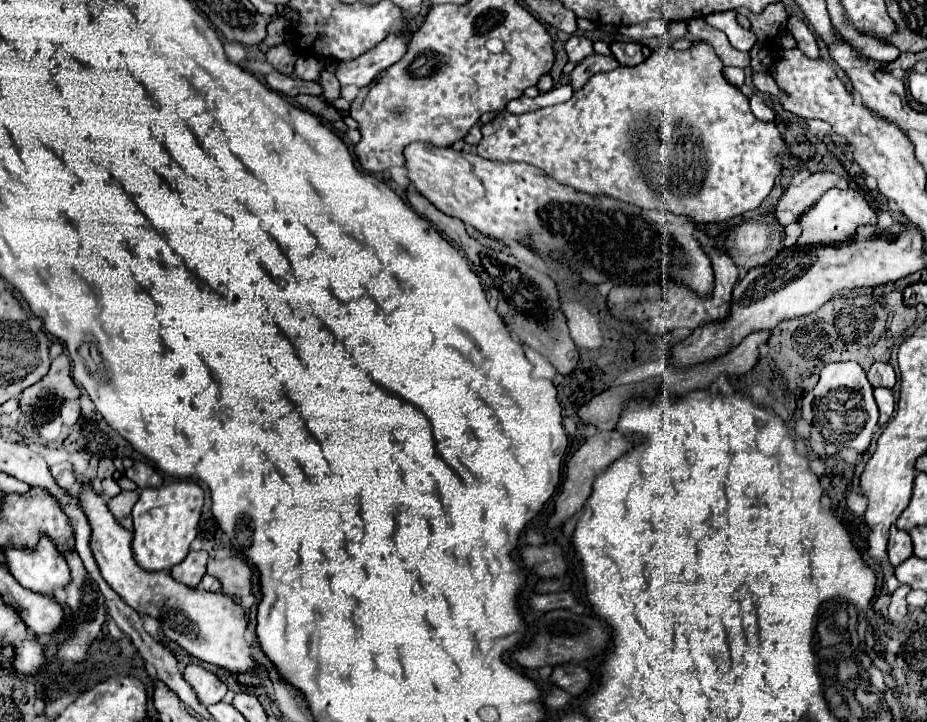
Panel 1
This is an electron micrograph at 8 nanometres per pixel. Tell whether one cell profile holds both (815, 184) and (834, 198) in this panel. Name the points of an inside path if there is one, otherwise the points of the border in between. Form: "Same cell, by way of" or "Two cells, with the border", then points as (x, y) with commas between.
Two cells, with the border (797, 223), (797, 219), (808, 208), (813, 207), (824, 192), (833, 187), (848, 189), (850, 186)

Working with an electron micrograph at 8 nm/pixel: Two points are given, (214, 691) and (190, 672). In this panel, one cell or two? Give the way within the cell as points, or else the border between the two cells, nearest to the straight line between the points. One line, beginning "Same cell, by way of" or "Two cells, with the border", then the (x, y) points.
Same cell, by way of (204, 677)

